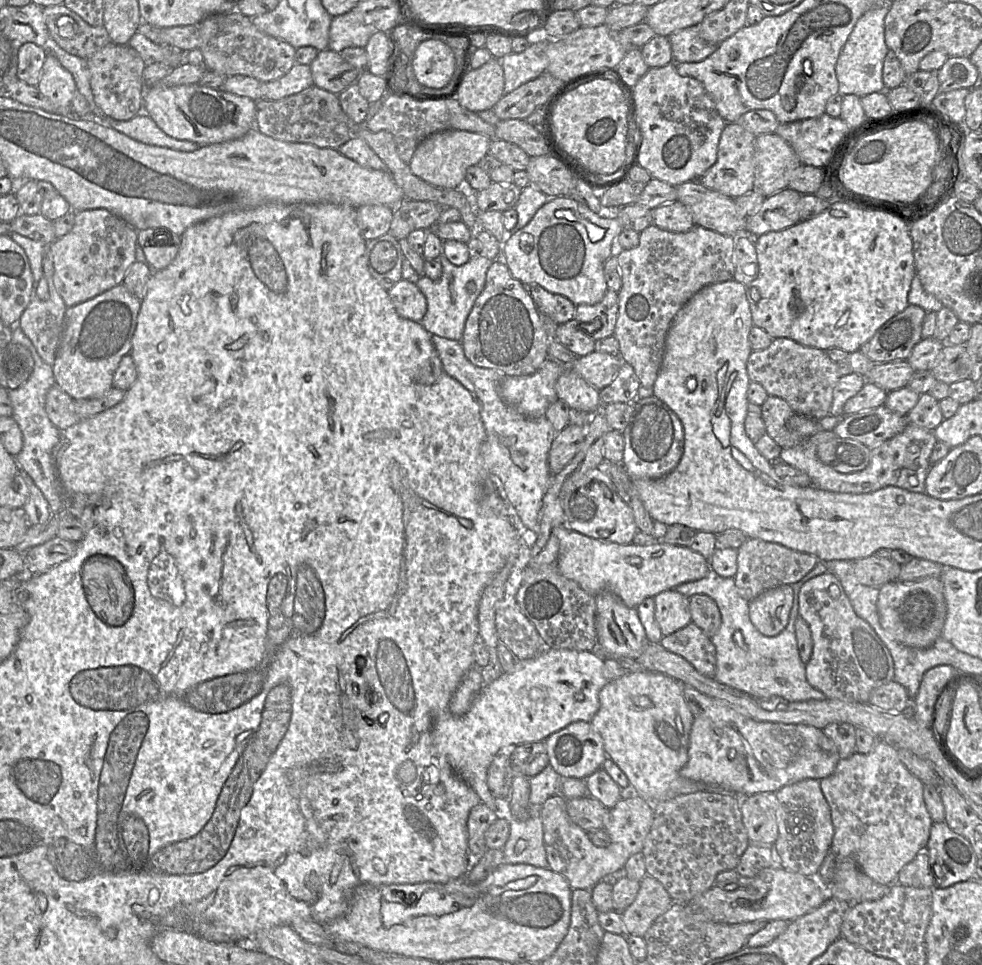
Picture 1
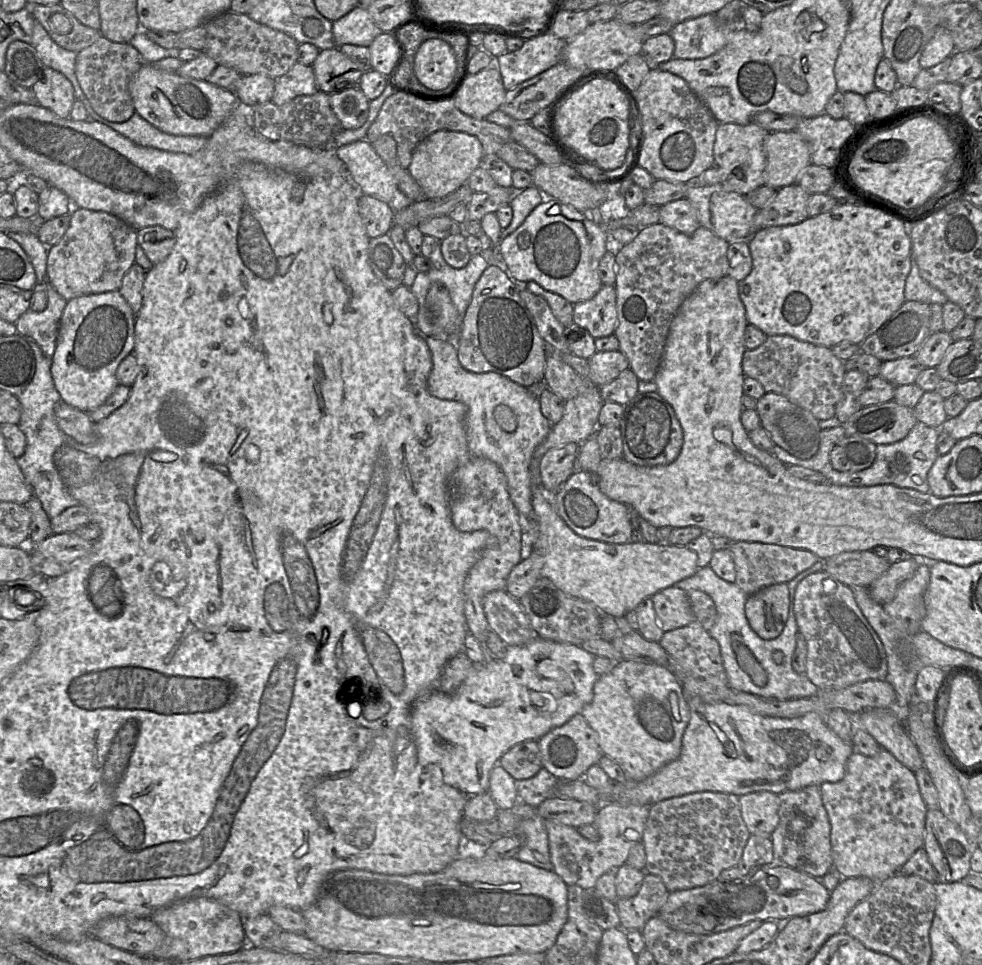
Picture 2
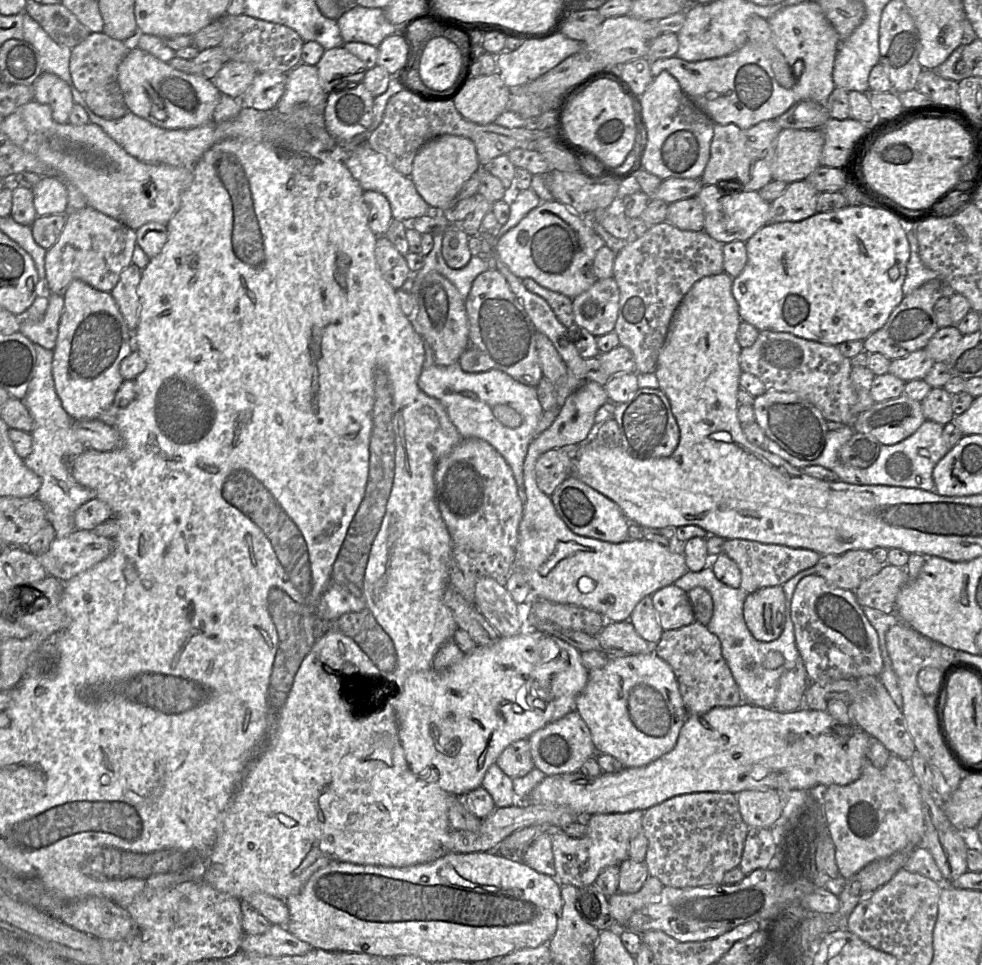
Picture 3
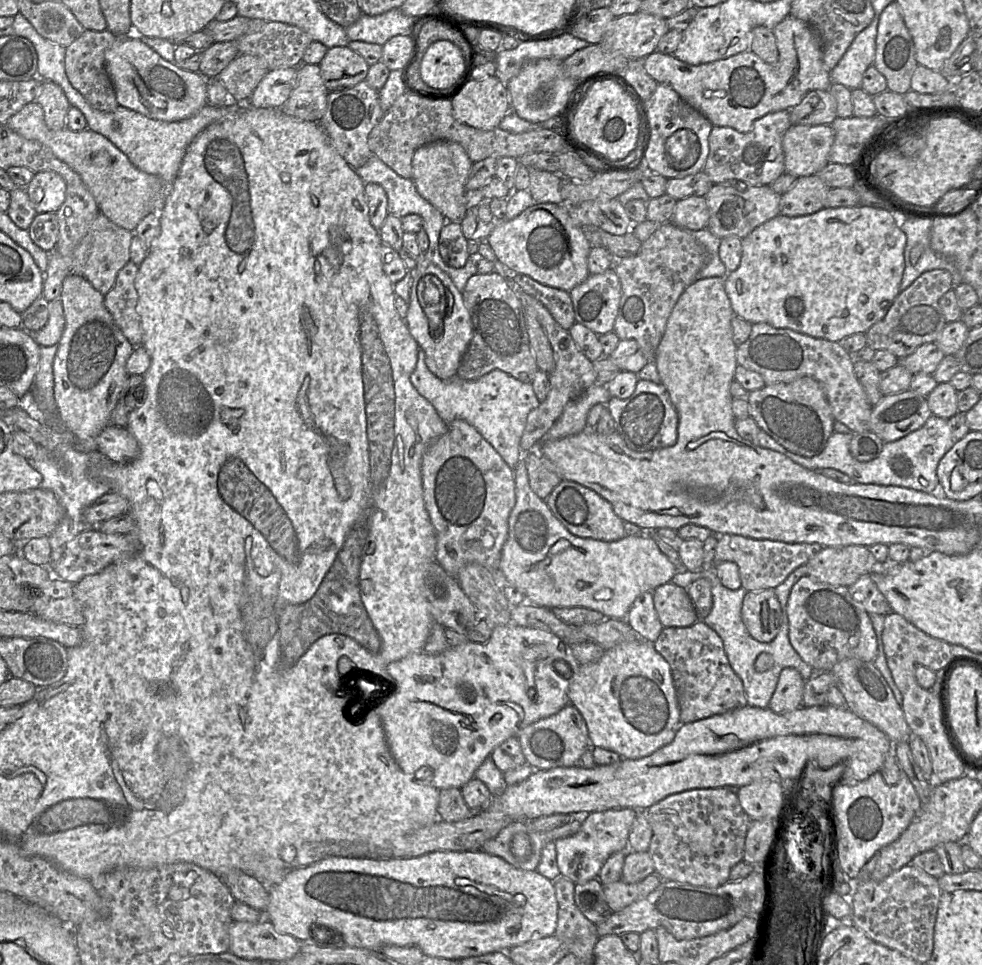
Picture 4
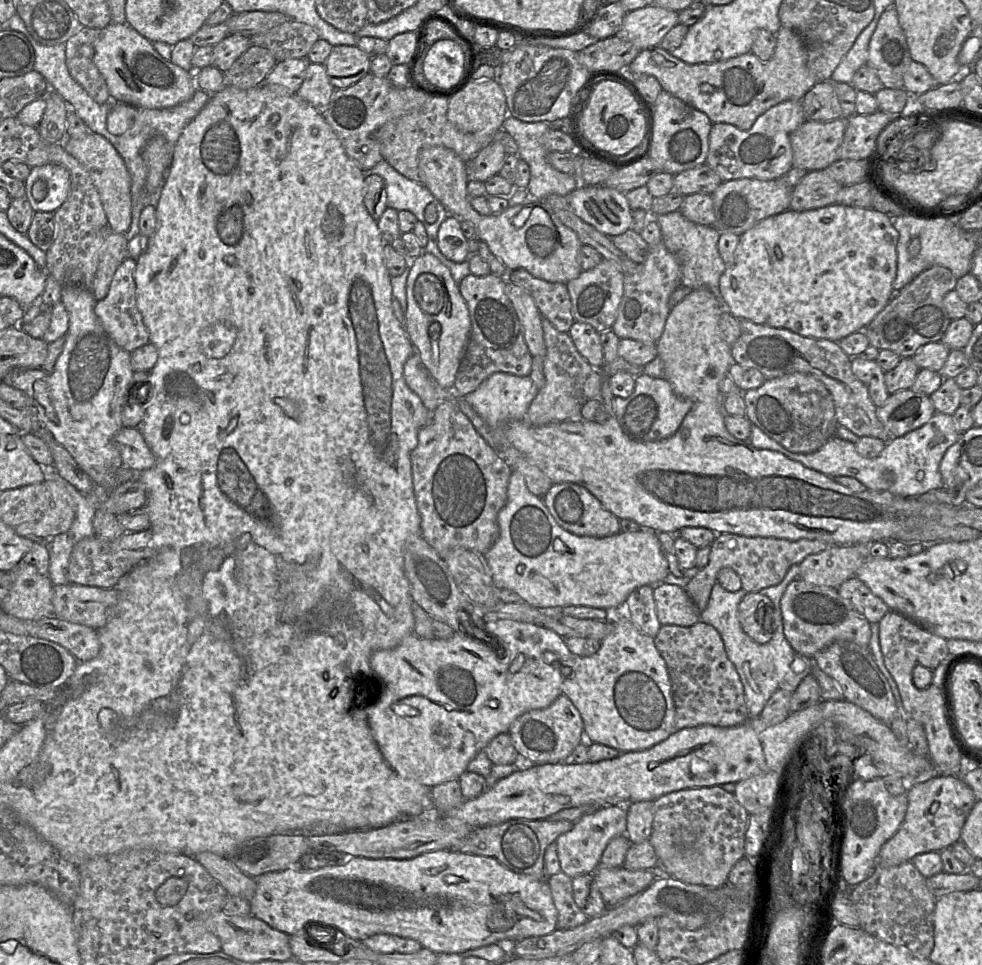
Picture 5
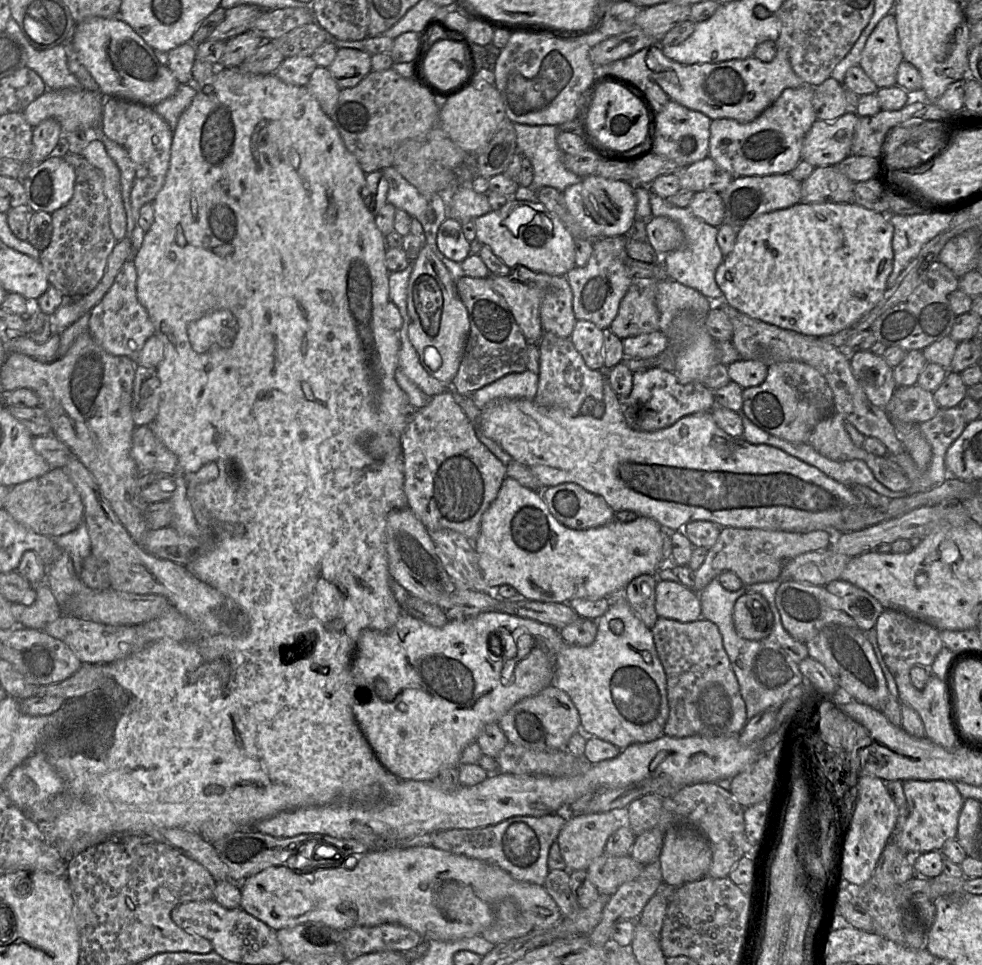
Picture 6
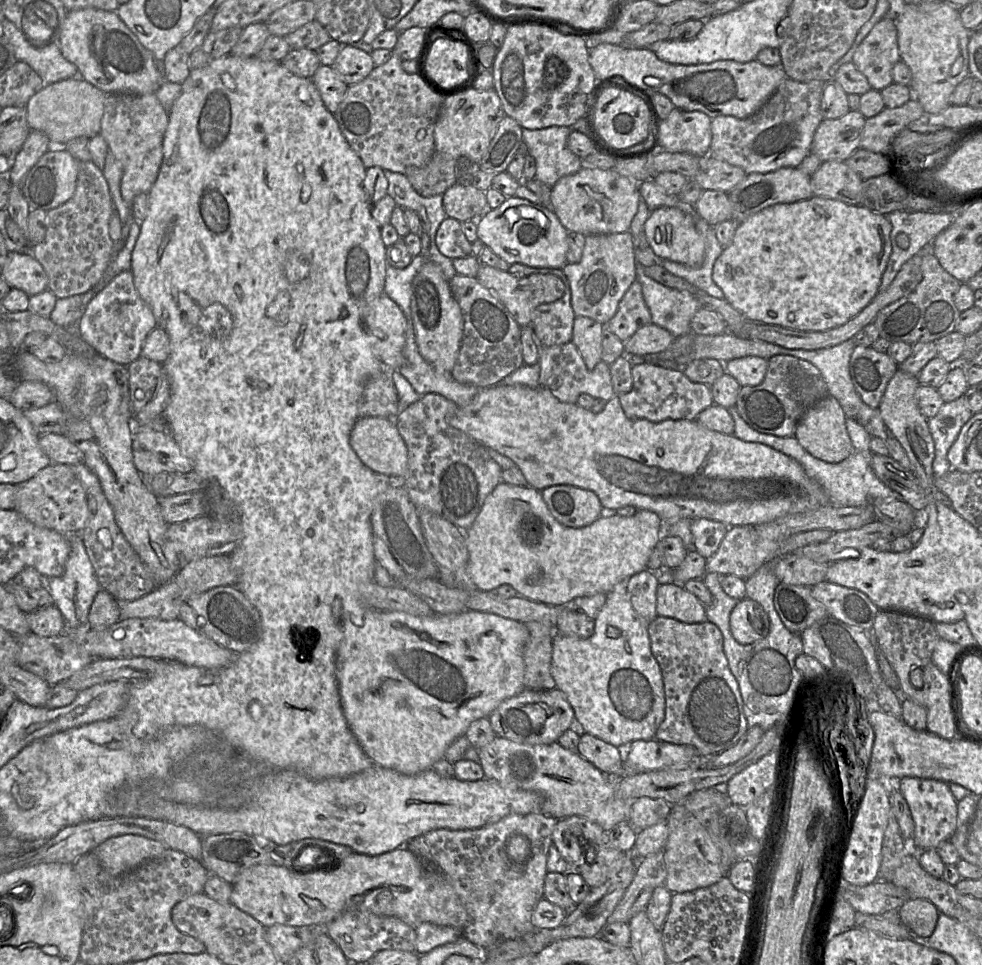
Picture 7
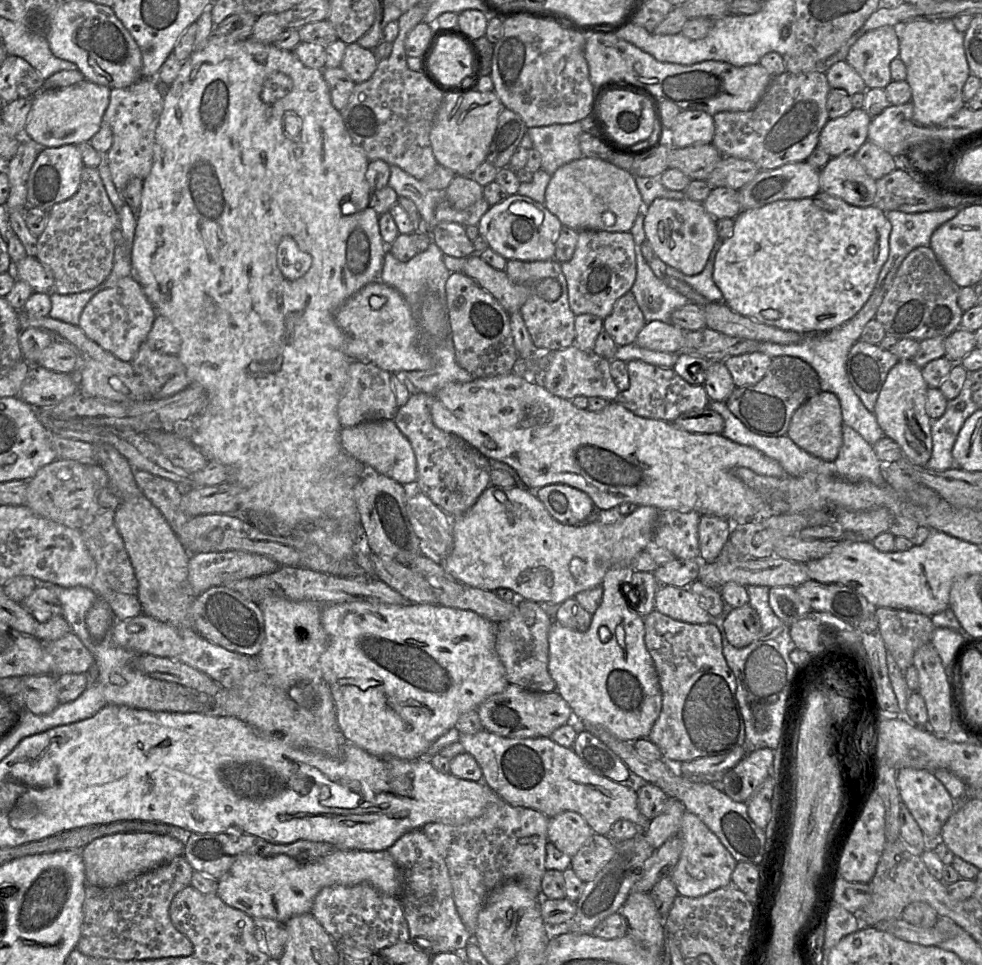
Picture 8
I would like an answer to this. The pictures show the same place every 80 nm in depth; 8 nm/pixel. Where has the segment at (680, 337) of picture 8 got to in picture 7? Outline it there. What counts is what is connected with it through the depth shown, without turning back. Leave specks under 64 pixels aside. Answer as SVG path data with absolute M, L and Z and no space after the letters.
M653 322L638 329L624 342L625 355L632 359L646 359L664 351L674 341L673 335Z

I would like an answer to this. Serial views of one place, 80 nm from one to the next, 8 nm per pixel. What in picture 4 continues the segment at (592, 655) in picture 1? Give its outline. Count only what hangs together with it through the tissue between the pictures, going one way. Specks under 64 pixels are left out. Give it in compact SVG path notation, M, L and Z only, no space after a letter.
M516 624L492 626L491 637L485 643L469 641L456 647L450 647L437 655L422 651L390 663L387 666L387 672L392 679L392 684L380 681L383 694L373 698L375 700L375 713L381 719L389 750L405 774L414 777L414 775L420 773L419 778L423 780L430 778L430 785L438 790L448 788L459 788L461 790L465 784L475 777L478 767L486 758L490 757L490 754L497 746L508 738L517 736L518 732L528 725L556 714L570 703L568 689L571 679L578 671L579 666L580 663L574 657L572 647L551 632Z

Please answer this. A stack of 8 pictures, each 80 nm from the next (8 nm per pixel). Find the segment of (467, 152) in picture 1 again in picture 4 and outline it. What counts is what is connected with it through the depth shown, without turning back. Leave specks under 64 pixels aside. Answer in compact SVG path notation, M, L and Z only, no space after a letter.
M434 141L419 147L413 155L413 178L419 194L438 209L447 221L459 222L467 215L466 182L473 162L464 148L453 141Z

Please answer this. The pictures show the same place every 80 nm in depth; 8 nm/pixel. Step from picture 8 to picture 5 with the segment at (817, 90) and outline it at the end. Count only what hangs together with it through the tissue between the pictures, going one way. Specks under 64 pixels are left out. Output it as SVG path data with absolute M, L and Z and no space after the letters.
M787 100L771 107L760 115L749 130L741 130L728 123L712 123L706 163L720 176L722 182L741 178L779 179L793 167L790 135L805 121L801 101Z

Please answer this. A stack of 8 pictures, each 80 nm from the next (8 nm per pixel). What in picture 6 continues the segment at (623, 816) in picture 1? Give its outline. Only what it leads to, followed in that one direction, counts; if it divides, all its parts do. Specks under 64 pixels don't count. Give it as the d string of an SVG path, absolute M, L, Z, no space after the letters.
M619 810L568 816L556 839L566 871L586 871L593 860L605 853L608 838L621 824Z

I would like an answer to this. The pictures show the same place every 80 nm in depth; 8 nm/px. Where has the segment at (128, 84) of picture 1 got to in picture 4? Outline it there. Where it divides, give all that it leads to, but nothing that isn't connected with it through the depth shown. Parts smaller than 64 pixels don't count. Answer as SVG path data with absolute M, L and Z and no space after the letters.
M86 29L66 48L65 72L71 85L93 108L103 112L113 112L119 106L112 82L105 69L105 53L116 40L117 37L107 29L100 32Z

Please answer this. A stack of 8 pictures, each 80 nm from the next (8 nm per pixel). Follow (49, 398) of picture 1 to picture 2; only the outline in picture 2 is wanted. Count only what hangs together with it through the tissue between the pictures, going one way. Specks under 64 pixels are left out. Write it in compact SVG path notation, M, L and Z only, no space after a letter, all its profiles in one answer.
M60 400L55 406L54 414L59 428L68 439L82 445L89 445L95 441L95 423L86 412Z

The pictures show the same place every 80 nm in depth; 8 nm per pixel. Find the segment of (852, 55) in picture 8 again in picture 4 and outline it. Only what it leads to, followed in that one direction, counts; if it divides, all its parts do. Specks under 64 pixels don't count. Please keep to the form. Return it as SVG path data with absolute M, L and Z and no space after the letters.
M893 1L880 15L873 66L885 77L889 91L904 95L911 90L911 78L918 65L912 37L904 23L899 4Z

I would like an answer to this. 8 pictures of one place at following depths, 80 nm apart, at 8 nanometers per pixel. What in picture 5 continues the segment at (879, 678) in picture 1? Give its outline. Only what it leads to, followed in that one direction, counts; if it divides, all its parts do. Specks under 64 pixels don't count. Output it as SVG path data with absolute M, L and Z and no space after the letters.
M796 578L787 586L780 600L780 609L787 641L797 653L806 657L814 657L838 640L869 645L871 623L856 611L849 600L841 598L835 588L816 586Z

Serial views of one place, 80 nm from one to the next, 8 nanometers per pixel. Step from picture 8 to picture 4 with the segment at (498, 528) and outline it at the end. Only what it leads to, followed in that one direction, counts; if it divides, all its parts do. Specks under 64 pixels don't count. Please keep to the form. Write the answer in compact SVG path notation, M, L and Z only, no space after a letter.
M521 459L514 469L515 479L515 496L516 502L508 519L508 537L503 546L498 575L505 584L512 585L521 591L527 602L533 603L537 606L545 607L550 610L559 607L585 607L602 613L606 619L625 620L635 599L644 592L653 592L657 587L671 582L673 576L677 573L677 569L669 558L664 555L655 540L649 533L644 533L638 536L625 536L617 541L601 541L591 538L582 538L571 534L562 523L553 515L545 500L539 498L533 492L529 485L528 472L525 462Z

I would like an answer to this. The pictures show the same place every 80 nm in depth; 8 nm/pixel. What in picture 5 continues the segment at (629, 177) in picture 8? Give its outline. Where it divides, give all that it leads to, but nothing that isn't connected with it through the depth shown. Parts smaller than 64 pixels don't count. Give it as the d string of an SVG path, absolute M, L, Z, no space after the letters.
M581 185L566 197L575 214L608 237L625 233L632 226L625 193L603 185Z

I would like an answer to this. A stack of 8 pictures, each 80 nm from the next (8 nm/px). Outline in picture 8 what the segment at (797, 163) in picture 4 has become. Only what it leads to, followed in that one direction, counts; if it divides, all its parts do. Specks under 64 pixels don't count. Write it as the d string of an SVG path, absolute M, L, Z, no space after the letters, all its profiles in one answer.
M861 108L836 119L829 119L820 132L818 148L831 158L851 156L868 141L868 128L872 118Z

